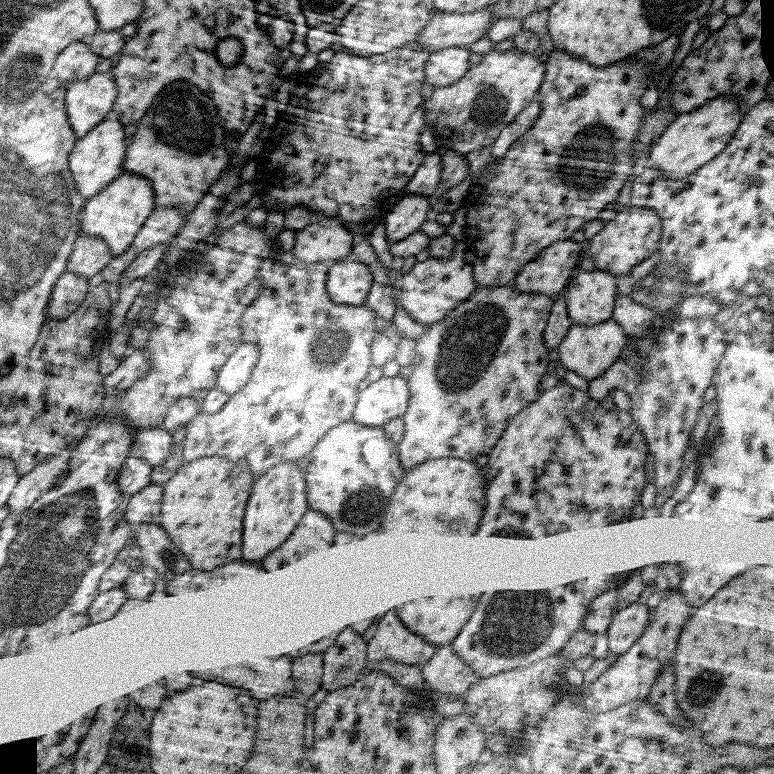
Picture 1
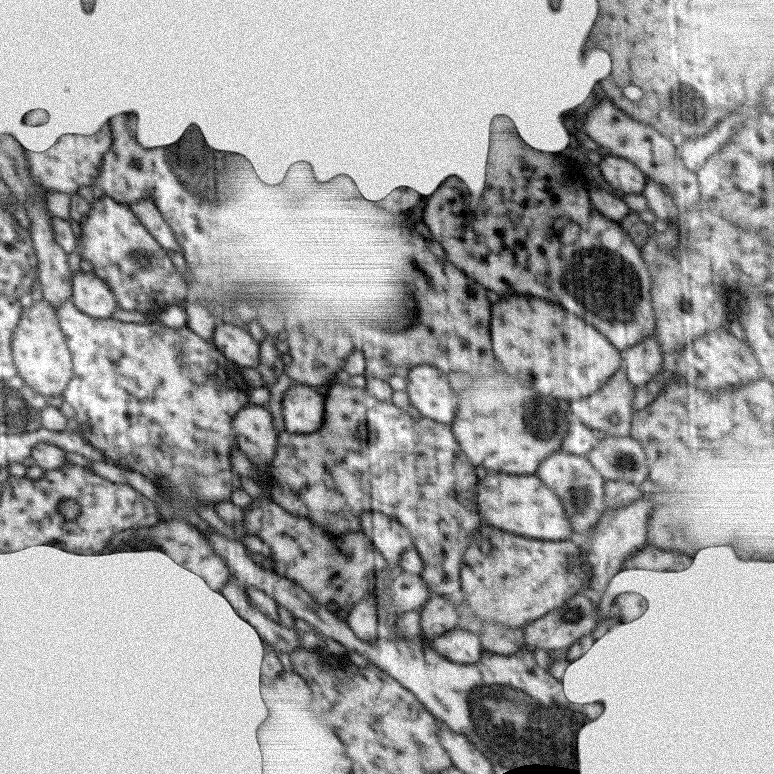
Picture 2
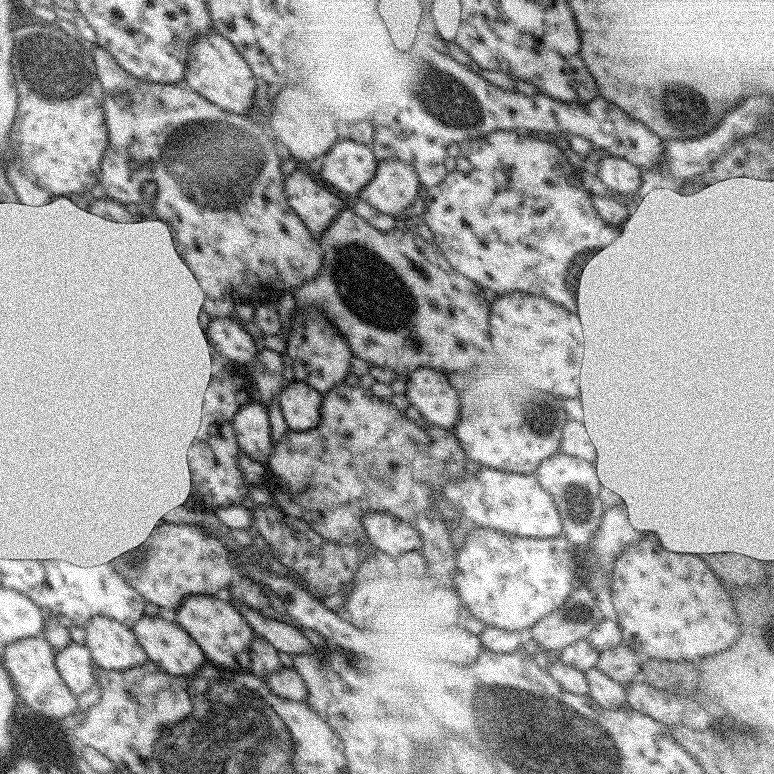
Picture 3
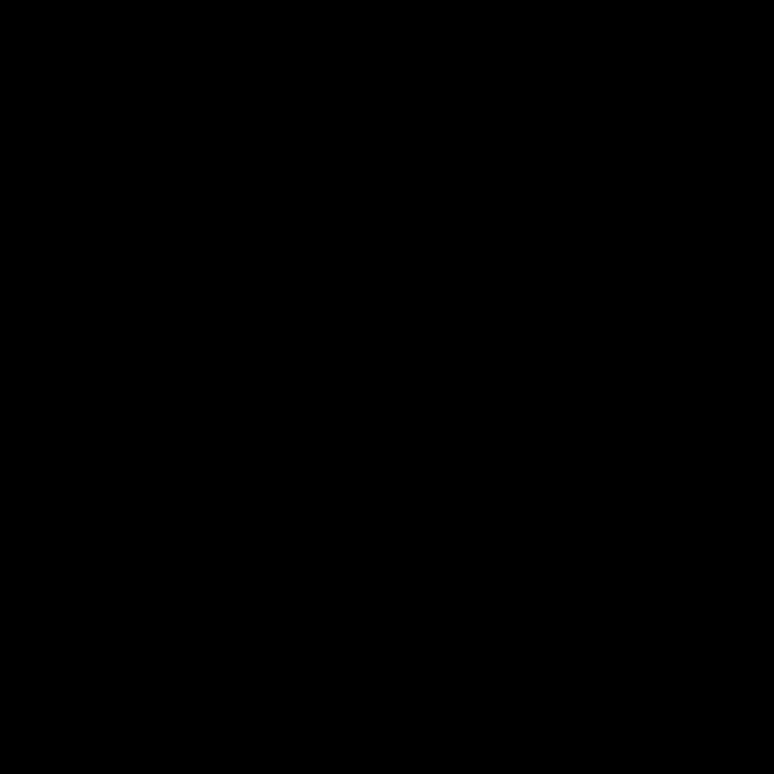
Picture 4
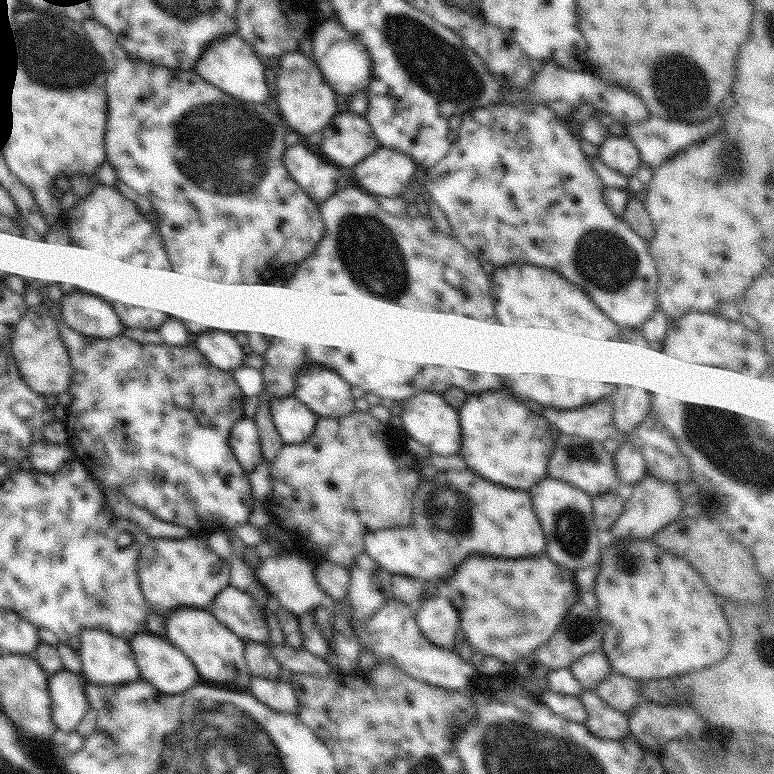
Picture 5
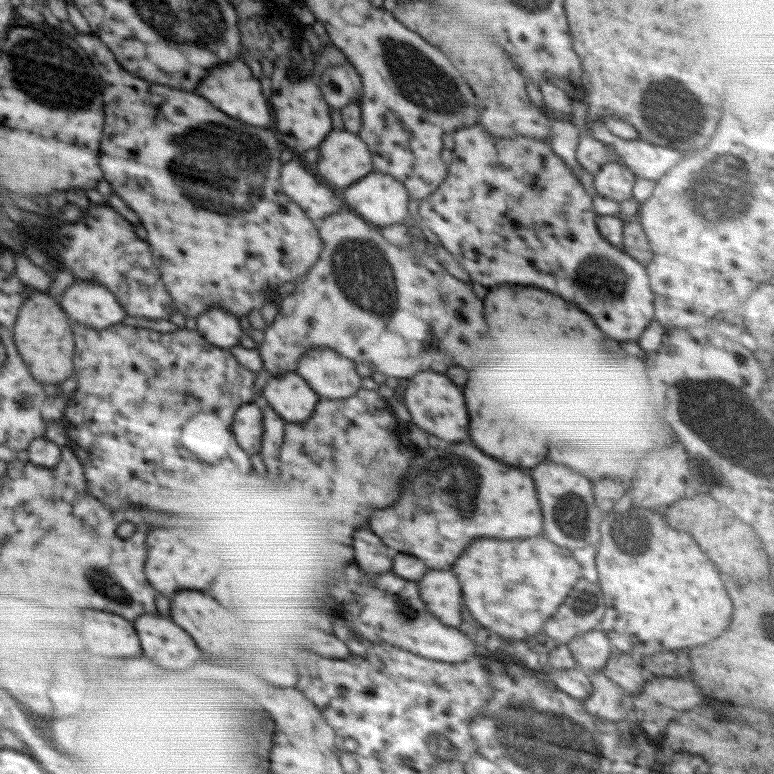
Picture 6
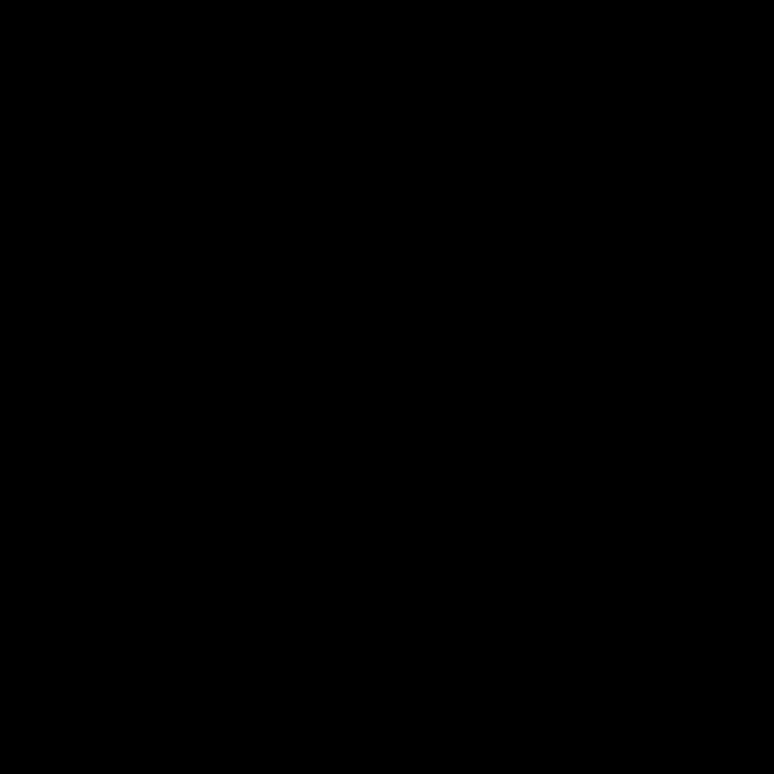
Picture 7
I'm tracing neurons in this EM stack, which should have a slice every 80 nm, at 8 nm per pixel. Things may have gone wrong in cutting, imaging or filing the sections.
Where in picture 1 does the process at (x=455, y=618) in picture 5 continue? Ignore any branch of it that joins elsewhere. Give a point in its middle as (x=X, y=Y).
(x=155, y=446)

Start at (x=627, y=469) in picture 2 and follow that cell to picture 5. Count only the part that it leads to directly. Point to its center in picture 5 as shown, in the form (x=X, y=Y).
(x=630, y=462)

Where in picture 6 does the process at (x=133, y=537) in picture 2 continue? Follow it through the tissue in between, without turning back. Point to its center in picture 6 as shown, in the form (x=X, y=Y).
(x=178, y=558)

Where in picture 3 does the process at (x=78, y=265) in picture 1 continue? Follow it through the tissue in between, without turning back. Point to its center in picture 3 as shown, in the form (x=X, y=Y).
(x=265, y=660)

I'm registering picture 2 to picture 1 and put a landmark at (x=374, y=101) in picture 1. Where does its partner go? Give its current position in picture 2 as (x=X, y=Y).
(x=120, y=370)

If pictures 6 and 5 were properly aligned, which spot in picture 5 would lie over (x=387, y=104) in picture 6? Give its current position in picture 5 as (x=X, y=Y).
(x=391, y=82)

